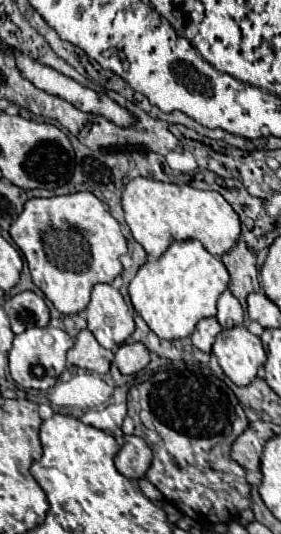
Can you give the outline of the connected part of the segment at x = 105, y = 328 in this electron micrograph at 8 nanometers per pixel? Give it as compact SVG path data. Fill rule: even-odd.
M111 284L93 286L91 302L87 306L87 328L107 350L117 348L133 334L133 316L119 290Z

